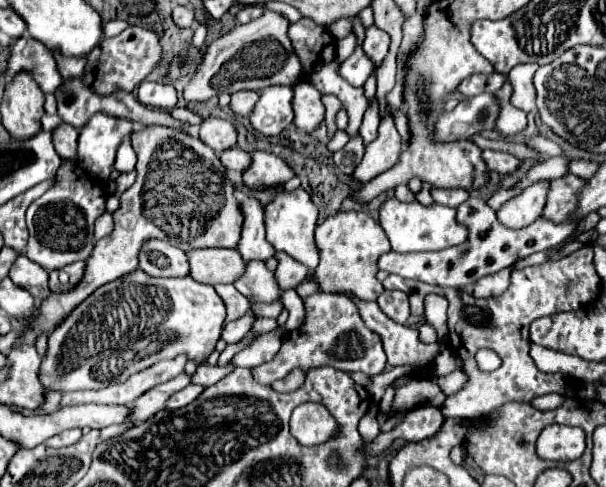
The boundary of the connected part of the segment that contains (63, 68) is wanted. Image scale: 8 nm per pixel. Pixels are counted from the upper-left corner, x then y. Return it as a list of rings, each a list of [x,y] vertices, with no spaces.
[[[55,52],[55,60],[57,60],[57,70],[63,78],[69,76],[81,76],[87,64],[87,54],[85,56],[63,56],[59,52]]]

